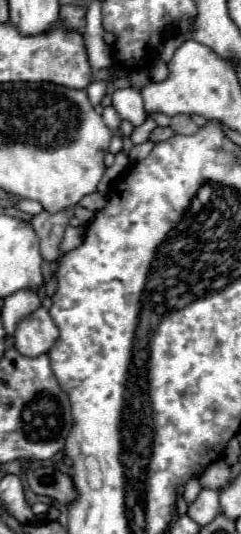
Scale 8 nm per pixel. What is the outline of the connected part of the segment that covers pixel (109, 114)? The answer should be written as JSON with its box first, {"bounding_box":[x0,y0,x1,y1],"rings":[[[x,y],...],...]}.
{"bounding_box":[102,106,120,130],"rings":[[[106,106],[104,112],[102,112],[102,116],[104,116],[104,122],[106,122],[106,126],[108,126],[110,130],[116,130],[116,128],[118,128],[120,116],[118,116],[118,112],[116,112],[112,106]]]}

